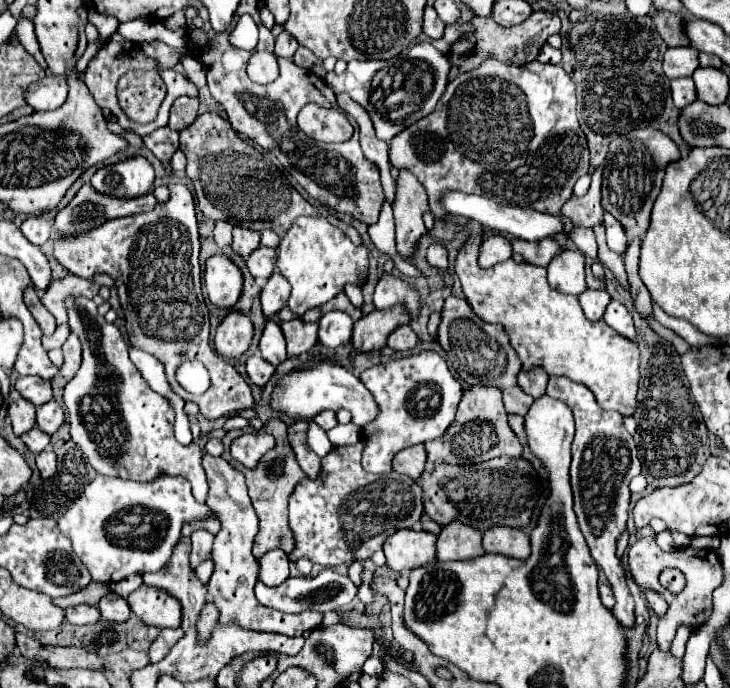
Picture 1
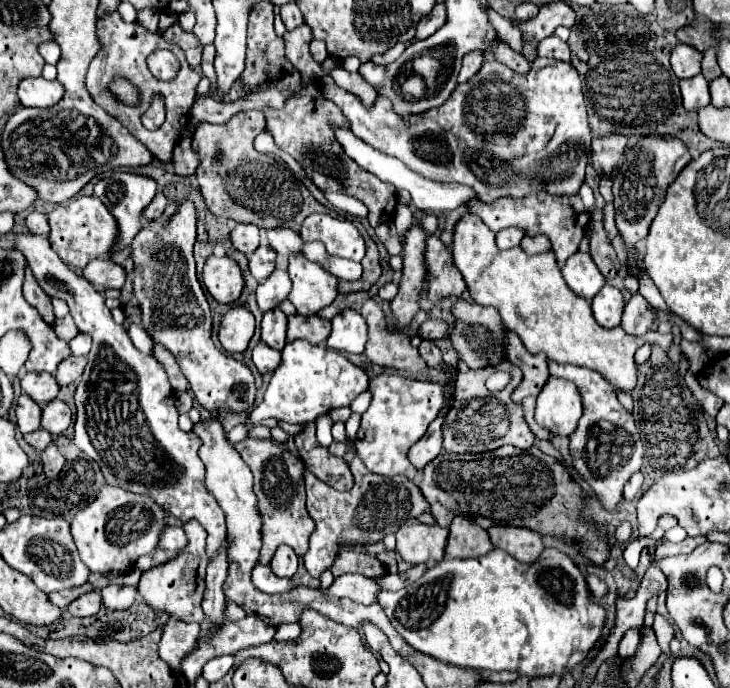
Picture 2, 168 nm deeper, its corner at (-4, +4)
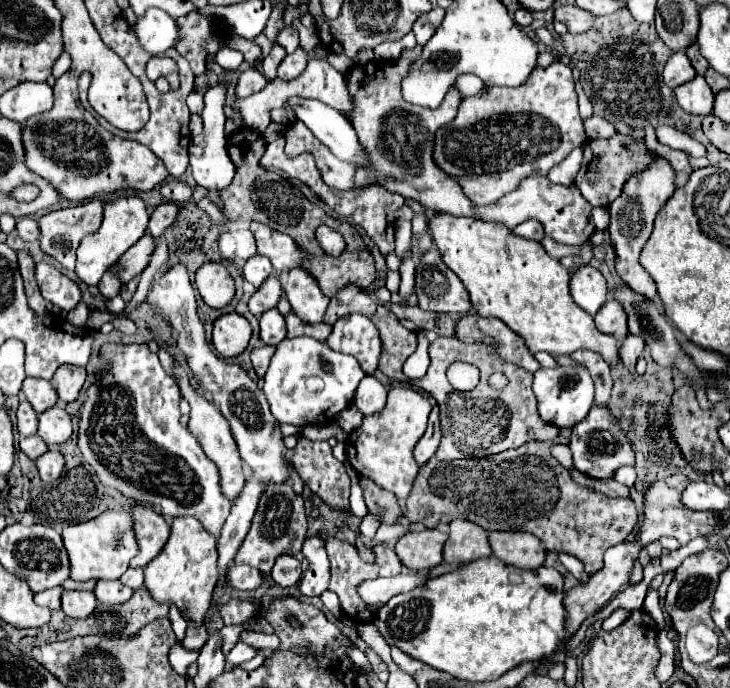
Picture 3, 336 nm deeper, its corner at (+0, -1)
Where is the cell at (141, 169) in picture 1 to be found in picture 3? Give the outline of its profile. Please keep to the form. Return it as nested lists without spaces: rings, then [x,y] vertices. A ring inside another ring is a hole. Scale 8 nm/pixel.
[[[129,196],[129,198],[107,198],[105,200],[105,216],[101,226],[97,228],[97,232],[85,236],[85,240],[81,240],[81,246],[77,250],[77,266],[75,266],[75,274],[79,276],[81,282],[85,282],[87,286],[97,286],[103,272],[113,266],[123,252],[133,246],[147,228],[149,222],[149,214],[145,208],[145,202],[137,196]]]

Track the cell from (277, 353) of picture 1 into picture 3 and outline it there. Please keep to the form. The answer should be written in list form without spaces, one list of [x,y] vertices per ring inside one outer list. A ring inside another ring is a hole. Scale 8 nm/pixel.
[[[277,308],[267,310],[259,318],[259,328],[261,328],[261,340],[269,346],[277,346],[285,338],[285,318],[279,314]]]

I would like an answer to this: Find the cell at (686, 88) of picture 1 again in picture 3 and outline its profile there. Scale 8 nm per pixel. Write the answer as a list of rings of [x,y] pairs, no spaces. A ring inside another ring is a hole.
[[[695,76],[691,82],[681,84],[675,90],[679,106],[689,114],[707,116],[713,112],[713,92],[703,76]]]

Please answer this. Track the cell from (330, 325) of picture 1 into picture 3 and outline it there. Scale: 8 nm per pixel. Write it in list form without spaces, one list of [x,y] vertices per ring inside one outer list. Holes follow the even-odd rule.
[[[347,314],[333,324],[327,344],[335,352],[351,354],[359,360],[365,374],[375,374],[381,356],[381,338],[377,326],[363,314]]]

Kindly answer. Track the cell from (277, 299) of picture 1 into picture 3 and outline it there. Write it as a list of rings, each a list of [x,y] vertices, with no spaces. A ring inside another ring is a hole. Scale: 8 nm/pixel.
[[[269,276],[269,278],[257,288],[257,292],[251,296],[251,300],[249,300],[249,310],[251,310],[253,316],[259,318],[263,312],[275,308],[277,302],[279,302],[279,298],[281,298],[281,282],[279,282],[275,276]]]

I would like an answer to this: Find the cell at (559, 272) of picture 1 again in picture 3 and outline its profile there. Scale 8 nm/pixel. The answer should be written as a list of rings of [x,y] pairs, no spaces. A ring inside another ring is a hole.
[[[589,264],[581,266],[571,276],[571,296],[585,312],[595,316],[607,302],[607,284],[603,274]]]

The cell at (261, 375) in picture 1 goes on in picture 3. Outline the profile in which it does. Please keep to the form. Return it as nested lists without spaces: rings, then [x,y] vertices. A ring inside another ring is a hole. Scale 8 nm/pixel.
[[[259,346],[259,348],[251,350],[251,362],[253,362],[253,368],[255,368],[255,372],[257,372],[259,378],[265,376],[273,352],[275,352],[273,346]]]

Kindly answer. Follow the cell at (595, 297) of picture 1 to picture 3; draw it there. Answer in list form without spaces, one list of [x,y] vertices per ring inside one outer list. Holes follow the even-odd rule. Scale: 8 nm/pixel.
[[[607,302],[595,316],[595,324],[601,332],[611,334],[617,342],[623,342],[627,332],[627,320],[625,320],[625,312],[621,310],[621,304],[617,302]]]

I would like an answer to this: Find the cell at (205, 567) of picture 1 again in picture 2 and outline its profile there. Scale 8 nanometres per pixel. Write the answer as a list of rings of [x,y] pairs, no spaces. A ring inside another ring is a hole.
[[[17,233],[15,235],[15,249],[19,249],[25,257],[27,263],[33,271],[33,277],[41,285],[41,289],[49,297],[59,297],[63,299],[69,309],[71,317],[75,319],[75,325],[79,327],[81,333],[89,333],[93,339],[93,347],[89,351],[89,363],[81,375],[81,381],[75,389],[75,407],[77,407],[77,419],[75,419],[75,445],[85,451],[91,459],[95,459],[107,479],[109,485],[121,487],[125,491],[141,493],[153,497],[159,505],[165,509],[171,509],[169,513],[181,519],[181,523],[189,523],[191,519],[197,519],[205,531],[209,533],[207,537],[207,557],[211,561],[217,551],[221,551],[221,543],[225,543],[227,531],[225,531],[225,515],[221,507],[217,505],[215,497],[205,489],[203,479],[205,479],[205,467],[197,455],[201,447],[201,439],[195,433],[183,433],[177,425],[177,407],[175,407],[175,397],[173,389],[169,385],[167,373],[163,365],[139,353],[131,339],[129,333],[123,325],[117,325],[111,317],[111,311],[105,305],[105,299],[91,283],[85,283],[83,277],[79,277],[75,271],[71,271],[49,247],[47,237],[31,235],[31,233]]]

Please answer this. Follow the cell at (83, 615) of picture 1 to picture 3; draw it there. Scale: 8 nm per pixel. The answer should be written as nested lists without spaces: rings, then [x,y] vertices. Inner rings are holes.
[[[65,590],[61,596],[61,610],[71,618],[87,618],[95,610],[97,598],[87,590]]]

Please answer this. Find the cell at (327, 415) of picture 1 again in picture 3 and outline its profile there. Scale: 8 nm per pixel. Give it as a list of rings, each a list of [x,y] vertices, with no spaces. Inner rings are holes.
[[[351,404],[349,408],[345,408],[339,416],[337,416],[337,424],[345,430],[345,432],[353,432],[355,428],[359,428],[363,420],[363,414],[359,412],[359,408],[355,404]]]

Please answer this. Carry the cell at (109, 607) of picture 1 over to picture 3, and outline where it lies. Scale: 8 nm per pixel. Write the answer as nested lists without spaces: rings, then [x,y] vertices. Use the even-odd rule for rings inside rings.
[[[97,580],[97,586],[95,586],[95,596],[99,602],[105,602],[105,604],[121,604],[125,600],[131,598],[133,590],[127,588],[125,584],[121,582],[111,582],[111,580]]]

